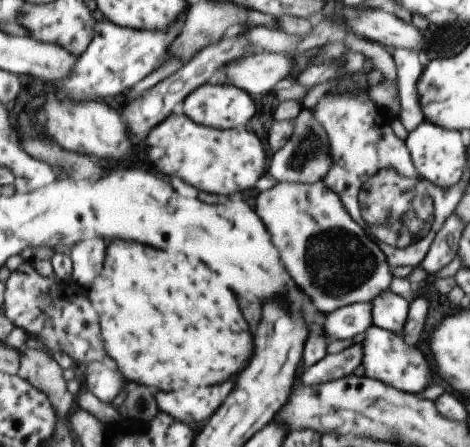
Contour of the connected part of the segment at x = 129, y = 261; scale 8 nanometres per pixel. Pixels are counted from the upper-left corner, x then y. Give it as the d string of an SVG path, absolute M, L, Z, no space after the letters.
M109 240L103 272L88 290L94 308L101 312L101 336L108 358L113 358L118 370L133 382L139 378L139 384L167 392L171 388L173 368L175 380L181 378L195 386L215 386L227 382L253 356L253 336L235 292L221 284L203 262L195 264L185 254L129 240Z

